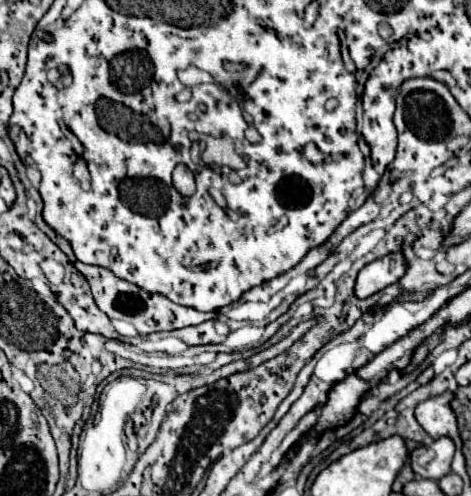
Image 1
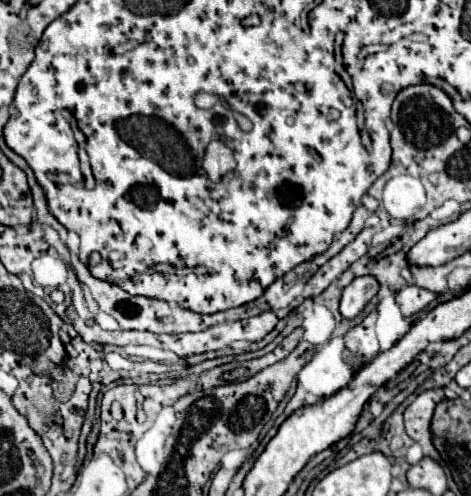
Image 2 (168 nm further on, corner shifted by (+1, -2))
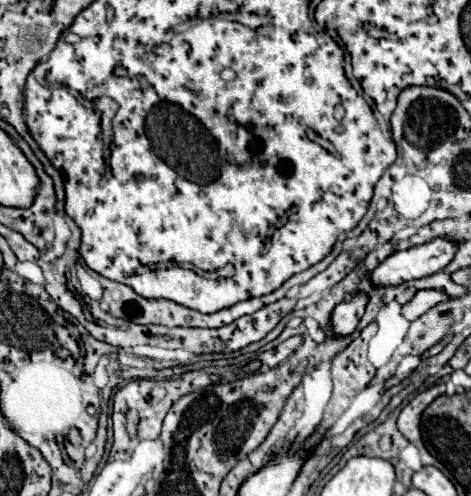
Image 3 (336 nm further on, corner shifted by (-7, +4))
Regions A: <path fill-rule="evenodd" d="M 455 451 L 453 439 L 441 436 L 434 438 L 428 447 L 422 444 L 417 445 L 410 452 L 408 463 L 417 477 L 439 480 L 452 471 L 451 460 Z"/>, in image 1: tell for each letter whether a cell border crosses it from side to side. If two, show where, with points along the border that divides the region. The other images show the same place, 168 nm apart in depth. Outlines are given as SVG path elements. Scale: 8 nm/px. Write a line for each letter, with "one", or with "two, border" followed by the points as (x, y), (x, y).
A: one

